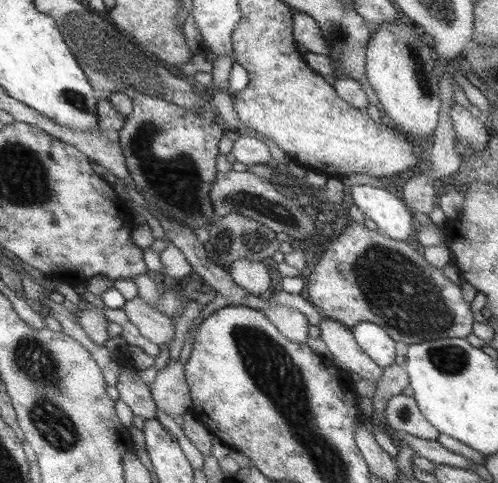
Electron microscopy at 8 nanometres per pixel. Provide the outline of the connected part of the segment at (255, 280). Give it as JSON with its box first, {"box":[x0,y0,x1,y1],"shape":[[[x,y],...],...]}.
{"box":[230,257,271,297],"shape":[[[246,257],[234,261],[231,265],[230,274],[237,285],[259,297],[259,294],[267,295],[267,289],[271,287],[271,277],[267,271],[265,261],[254,262]]]}

